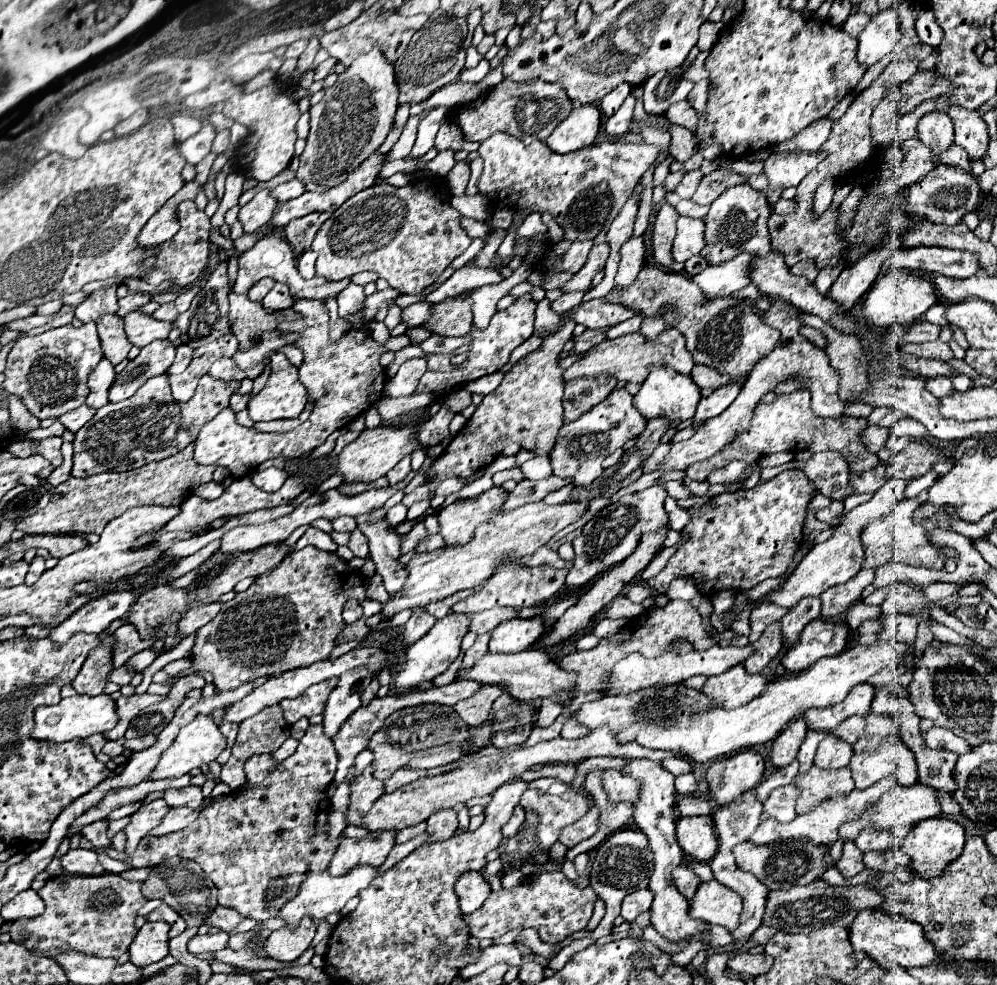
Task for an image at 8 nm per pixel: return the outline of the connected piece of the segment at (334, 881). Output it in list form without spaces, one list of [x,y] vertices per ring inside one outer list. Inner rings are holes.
[[[360,864],[358,868],[352,868],[352,870],[350,870],[348,874],[344,874],[344,876],[332,876],[328,870],[324,870],[324,872],[320,872],[320,874],[310,874],[310,876],[302,882],[298,894],[296,894],[290,902],[286,902],[286,904],[282,906],[282,910],[280,910],[278,916],[284,918],[290,928],[296,928],[296,924],[300,922],[300,918],[304,918],[304,916],[326,918],[326,916],[332,914],[332,912],[340,912],[340,910],[344,908],[344,904],[346,904],[350,898],[358,896],[358,892],[364,890],[364,888],[368,888],[368,884],[372,884],[372,880],[378,878],[380,874],[382,874],[382,872],[380,872],[380,866],[370,866],[370,864]]]

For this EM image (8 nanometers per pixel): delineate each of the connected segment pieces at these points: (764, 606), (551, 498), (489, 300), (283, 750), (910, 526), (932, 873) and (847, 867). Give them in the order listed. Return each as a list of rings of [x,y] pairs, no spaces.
[[[762,602],[762,604],[758,604],[758,606],[750,612],[750,636],[748,636],[748,640],[750,640],[750,642],[756,642],[756,640],[760,638],[760,634],[764,632],[764,628],[766,628],[770,622],[780,620],[786,612],[788,612],[788,608],[776,606],[776,604],[772,604],[772,602]]]
[[[567,485],[559,490],[553,491],[544,498],[546,504],[559,504],[565,502],[570,497],[573,490],[573,485]]]
[[[522,264],[520,268],[514,270],[514,274],[498,284],[490,284],[490,286],[480,286],[476,290],[472,290],[470,294],[470,302],[472,304],[472,312],[474,312],[474,322],[478,328],[486,328],[490,318],[496,314],[496,302],[508,294],[508,290],[520,282],[526,282],[530,274],[530,266]]]
[[[288,738],[276,752],[272,752],[274,754],[274,758],[278,758],[278,762],[282,762],[284,758],[288,758],[290,754],[294,754],[294,750],[296,750],[296,746],[298,746],[298,740],[294,740],[294,738]]]
[[[912,498],[908,502],[904,502],[906,506],[900,504],[898,510],[892,510],[892,514],[882,516],[876,522],[870,522],[862,530],[862,544],[866,548],[866,560],[862,568],[878,568],[886,562],[903,562],[908,566],[936,568],[936,570],[944,566],[944,560],[938,556],[938,548],[926,540],[926,530],[912,522],[912,514],[920,506],[920,498]]]
[[[932,818],[916,824],[912,832],[900,842],[900,850],[906,852],[912,858],[910,868],[916,870],[918,876],[922,878],[936,878],[944,874],[944,868],[960,856],[964,848],[964,828],[948,818]]]
[[[844,842],[844,854],[836,864],[838,872],[846,878],[852,878],[856,874],[860,874],[864,870],[864,862],[862,862],[862,852],[856,848],[854,842]]]

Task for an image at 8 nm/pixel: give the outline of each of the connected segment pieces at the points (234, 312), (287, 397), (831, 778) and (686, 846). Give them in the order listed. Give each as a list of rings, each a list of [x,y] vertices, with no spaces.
[[[230,288],[230,330],[238,338],[240,348],[246,350],[258,332],[276,330],[284,320],[294,320],[298,314],[294,310],[266,310],[260,302],[252,302],[246,294],[236,294]]]
[[[272,354],[270,378],[266,386],[250,398],[248,412],[254,422],[298,418],[304,410],[308,396],[298,380],[298,370],[284,354]]]
[[[812,766],[806,774],[798,774],[794,780],[800,788],[802,794],[796,804],[796,812],[804,814],[822,804],[824,800],[832,796],[848,796],[854,790],[854,780],[852,780],[852,770],[850,768],[840,768],[840,770],[822,770],[818,766]]]
[[[710,816],[678,818],[676,838],[686,856],[696,862],[708,862],[716,854],[718,840],[714,834],[714,824]]]

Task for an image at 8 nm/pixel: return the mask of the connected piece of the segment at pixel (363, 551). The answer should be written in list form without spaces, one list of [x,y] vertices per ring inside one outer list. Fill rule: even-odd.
[[[358,528],[352,532],[352,538],[348,542],[348,548],[354,552],[354,556],[368,558],[368,540],[364,540],[364,534]]]

